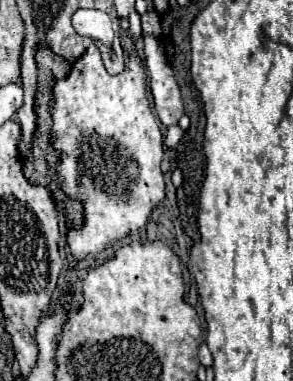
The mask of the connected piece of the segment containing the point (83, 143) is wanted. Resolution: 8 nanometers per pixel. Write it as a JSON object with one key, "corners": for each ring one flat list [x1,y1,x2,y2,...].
{"corners":[[91,45,83,57,73,63,67,79,55,83,53,99,53,147,61,153,61,185,71,199,81,199,85,207,83,229,69,229,67,241,75,259,89,259,115,241,127,237,131,231,145,227,151,209,165,197,165,181,161,173,163,135,147,101,147,85,141,65,131,61,123,73,113,77,105,71,95,45]]}

